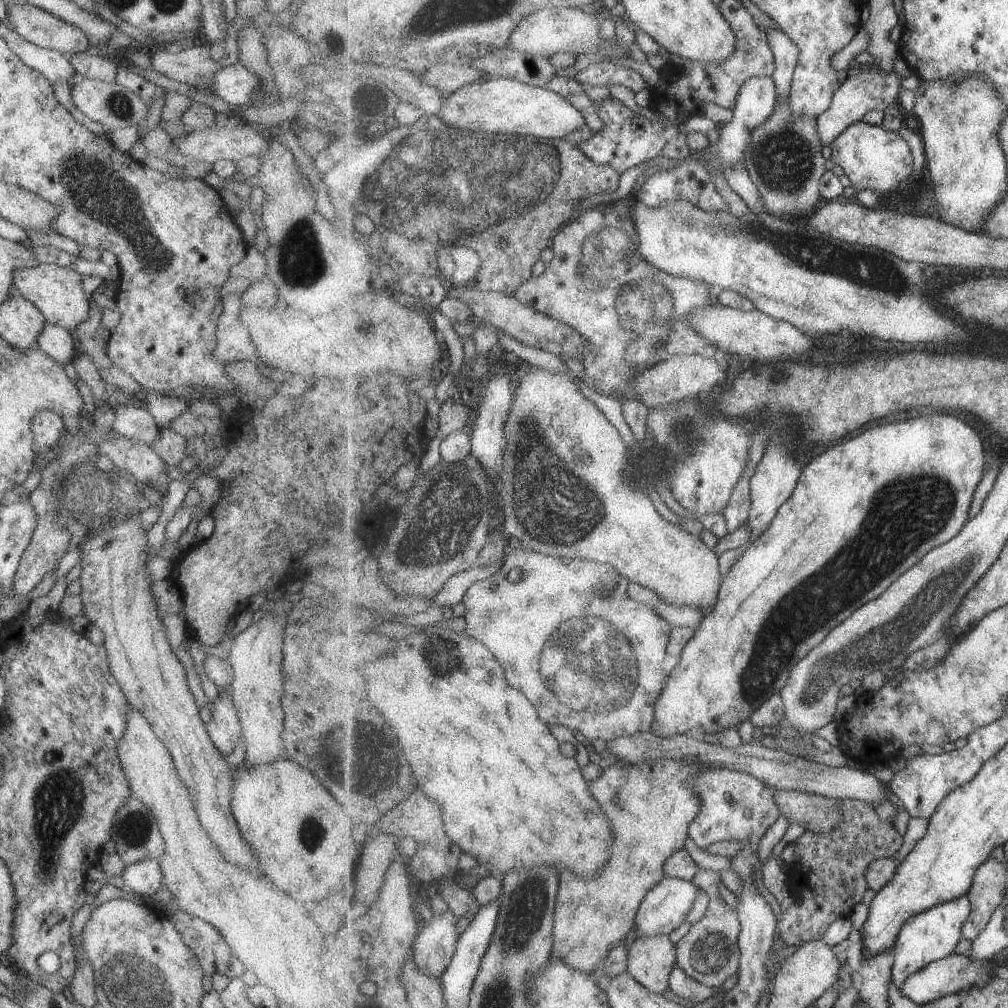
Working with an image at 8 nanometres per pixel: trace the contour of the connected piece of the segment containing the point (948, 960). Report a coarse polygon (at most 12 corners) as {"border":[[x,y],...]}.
{"border":[[949,955],[907,978],[918,1006],[959,994],[993,976],[993,960]]}

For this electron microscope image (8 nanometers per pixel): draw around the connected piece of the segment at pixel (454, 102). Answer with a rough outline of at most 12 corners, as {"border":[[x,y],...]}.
{"border":[[503,77],[446,98],[461,130],[565,138],[586,125],[561,94]]}

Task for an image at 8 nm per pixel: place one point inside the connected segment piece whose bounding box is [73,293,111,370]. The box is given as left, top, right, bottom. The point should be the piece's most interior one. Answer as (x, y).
(93, 339)

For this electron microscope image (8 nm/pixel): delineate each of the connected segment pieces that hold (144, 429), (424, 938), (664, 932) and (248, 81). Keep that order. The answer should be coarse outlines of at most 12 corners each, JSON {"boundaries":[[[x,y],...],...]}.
{"boundaries":[[[136,403],[114,407],[111,429],[149,447],[159,426]],[[433,916],[419,932],[415,964],[441,979],[456,953],[459,916]],[[666,876],[643,900],[637,935],[669,936],[699,894]],[[241,62],[220,68],[210,94],[247,109],[259,88]]]}

